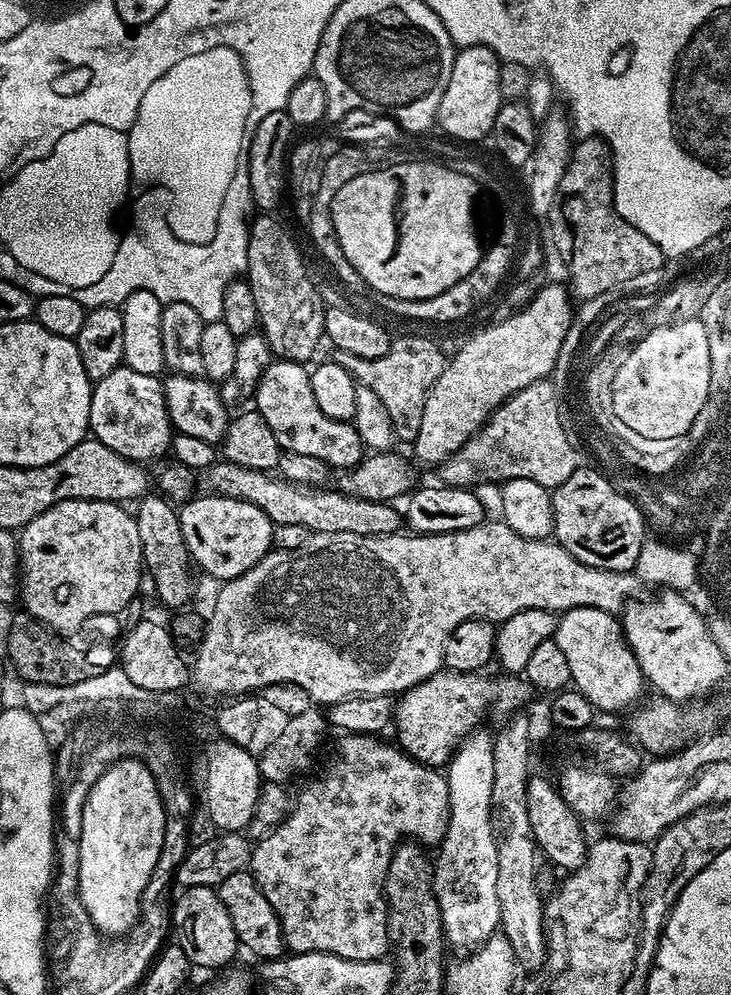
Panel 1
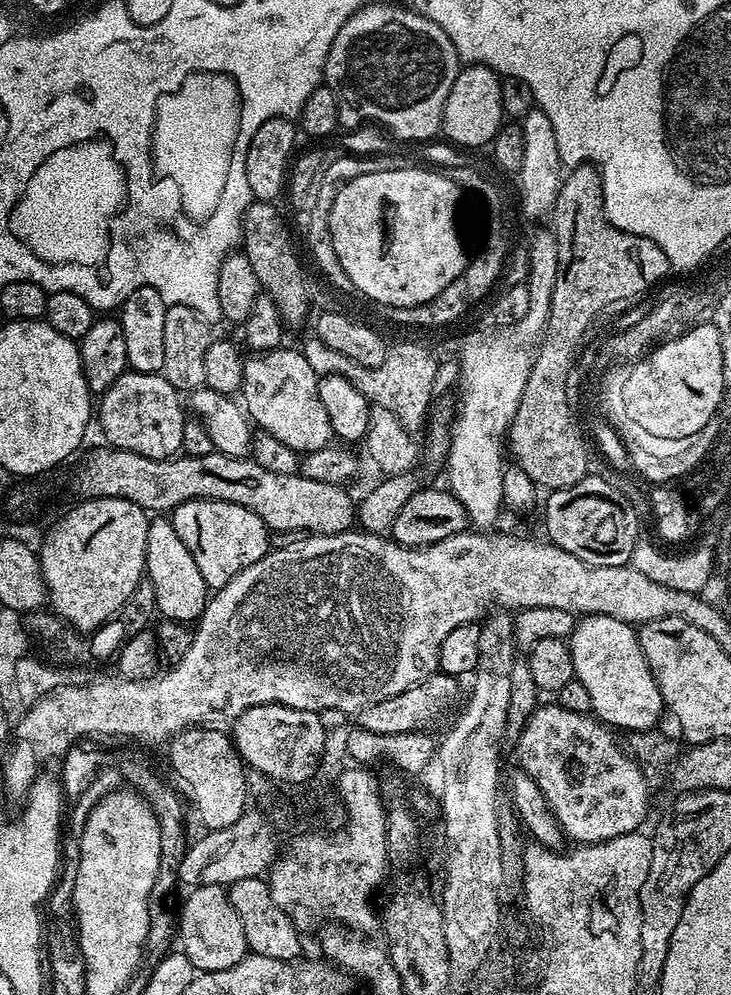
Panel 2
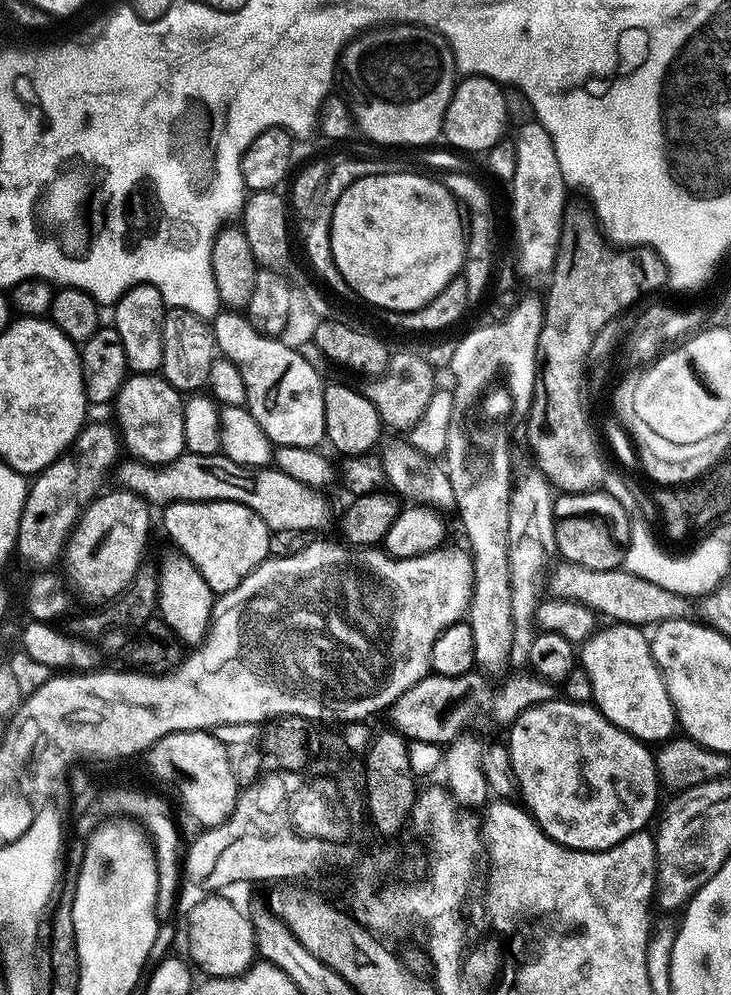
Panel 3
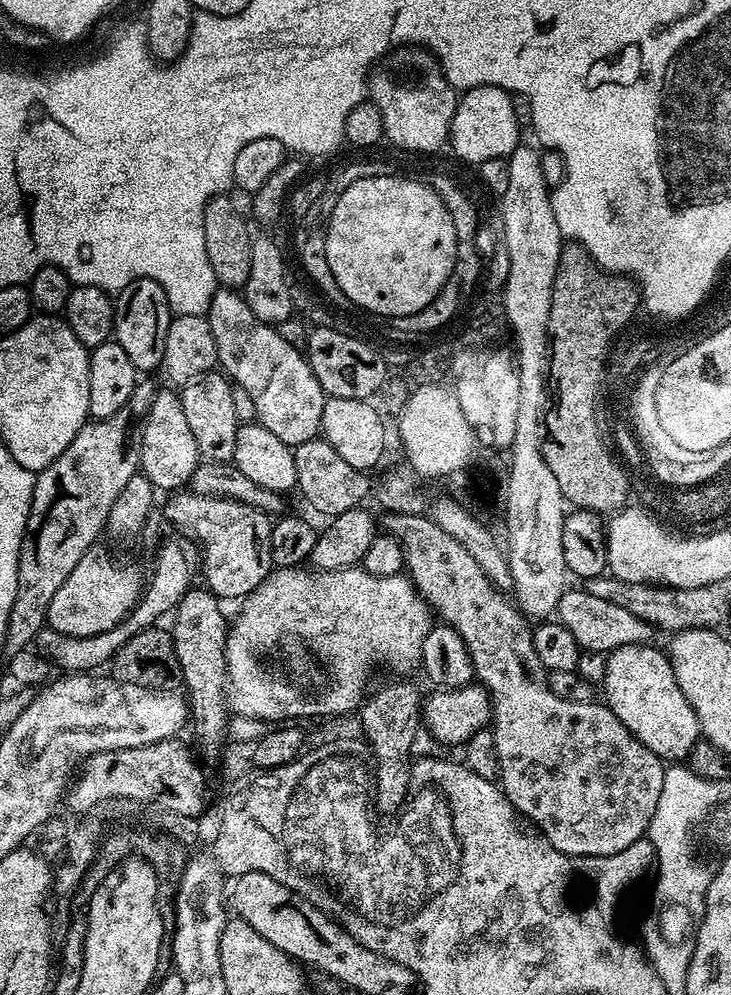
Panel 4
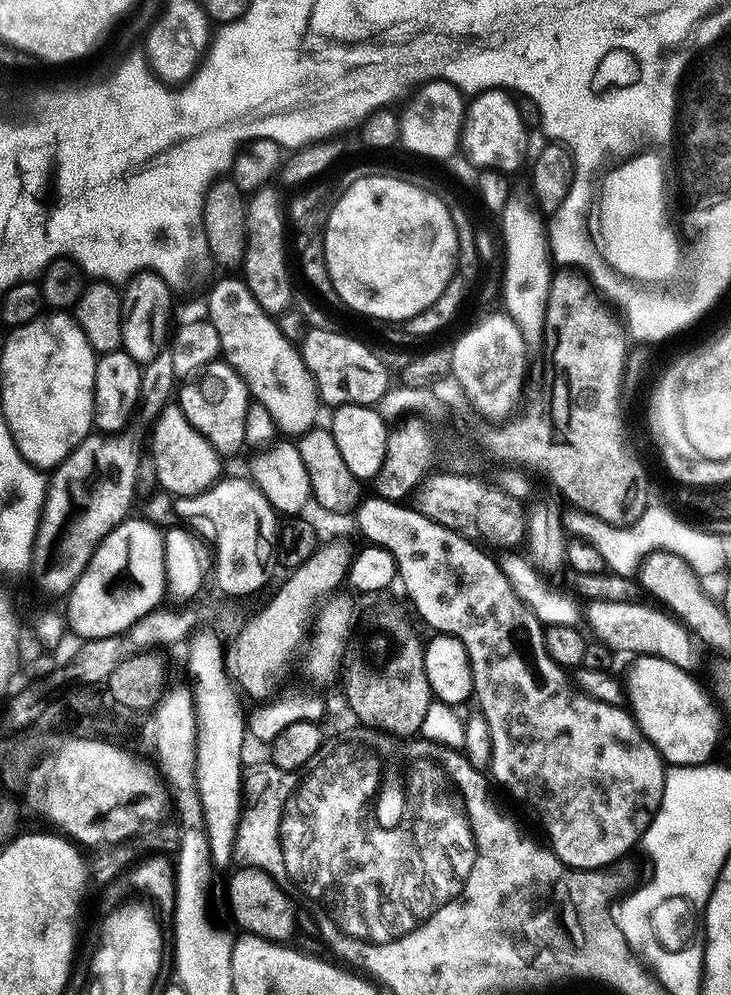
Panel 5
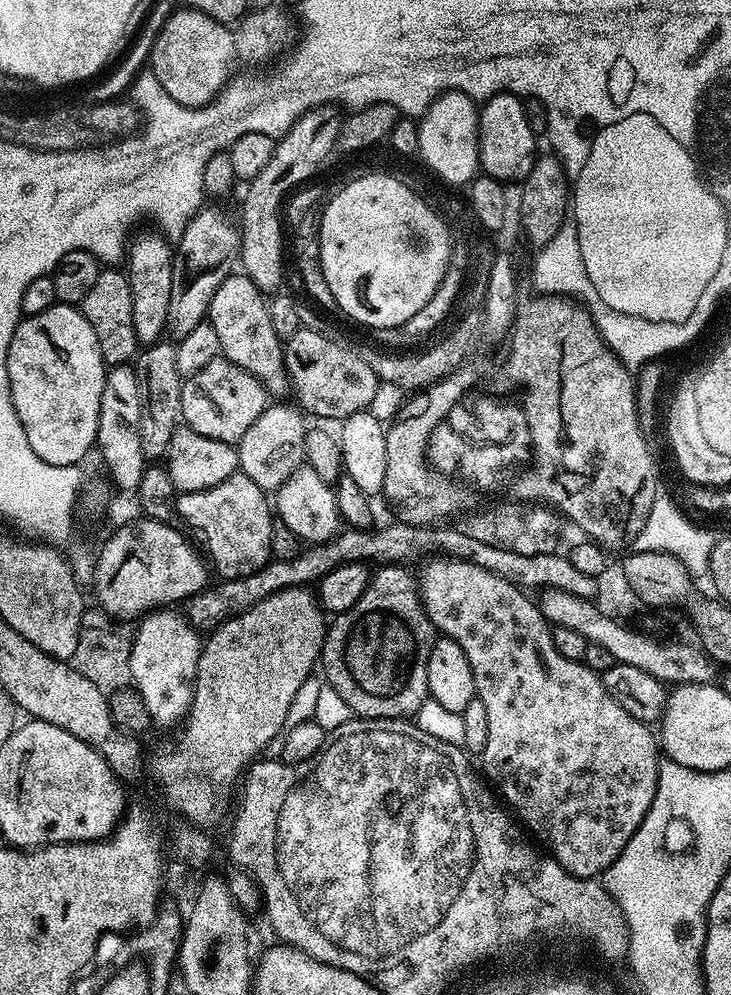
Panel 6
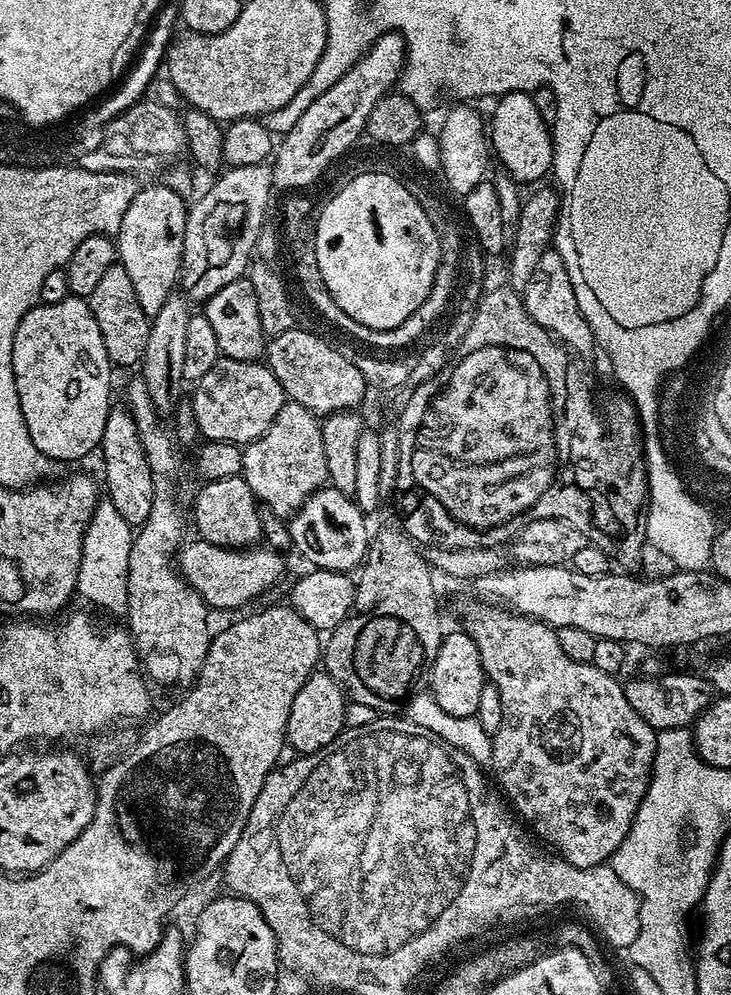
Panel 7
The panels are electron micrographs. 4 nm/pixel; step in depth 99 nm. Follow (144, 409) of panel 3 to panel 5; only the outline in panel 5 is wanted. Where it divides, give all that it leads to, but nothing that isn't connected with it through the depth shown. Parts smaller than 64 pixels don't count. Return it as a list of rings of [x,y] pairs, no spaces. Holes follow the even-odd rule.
[[[169,402],[159,413],[157,413],[152,424],[152,447],[150,453],[155,461],[157,471],[157,485],[165,493],[173,492],[173,497],[196,496],[200,492],[205,492],[211,488],[217,480],[221,479],[220,463],[222,457],[220,453],[190,426],[186,414],[182,414],[179,403]]]

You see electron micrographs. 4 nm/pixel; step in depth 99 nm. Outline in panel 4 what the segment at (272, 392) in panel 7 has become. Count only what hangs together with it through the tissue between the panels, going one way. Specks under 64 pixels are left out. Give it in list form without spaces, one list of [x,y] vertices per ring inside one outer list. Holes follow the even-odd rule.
[[[213,370],[183,385],[179,393],[182,402],[182,414],[186,414],[186,423],[198,442],[201,461],[210,464],[227,464],[234,454],[234,442],[242,421],[234,414],[233,383],[223,371]]]

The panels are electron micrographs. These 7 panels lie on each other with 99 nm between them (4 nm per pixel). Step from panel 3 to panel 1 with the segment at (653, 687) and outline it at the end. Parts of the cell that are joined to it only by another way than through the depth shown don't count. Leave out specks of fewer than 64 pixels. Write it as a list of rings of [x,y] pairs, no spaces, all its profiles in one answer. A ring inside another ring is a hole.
[[[571,608],[557,619],[554,638],[562,654],[566,654],[566,663],[570,666],[575,691],[581,692],[590,701],[593,709],[600,711],[601,708],[604,712],[623,713],[645,695],[646,681],[638,666],[638,658],[634,658],[628,639],[624,637],[621,621],[613,613],[603,612],[597,608]]]

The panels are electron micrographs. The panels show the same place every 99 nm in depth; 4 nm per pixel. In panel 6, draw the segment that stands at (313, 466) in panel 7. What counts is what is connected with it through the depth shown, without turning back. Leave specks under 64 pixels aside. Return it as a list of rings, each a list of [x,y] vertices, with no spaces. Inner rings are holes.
[[[284,402],[269,403],[262,414],[254,418],[254,426],[250,426],[246,434],[242,434],[236,448],[240,459],[239,471],[268,494],[275,493],[286,482],[286,478],[290,478],[290,474],[297,472],[305,463],[305,413],[295,403],[280,403]]]

